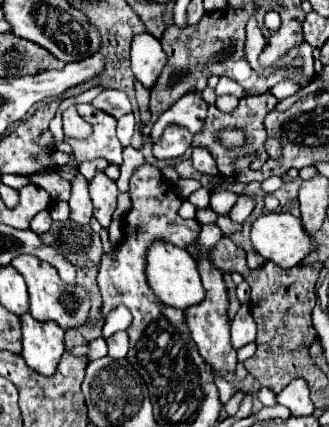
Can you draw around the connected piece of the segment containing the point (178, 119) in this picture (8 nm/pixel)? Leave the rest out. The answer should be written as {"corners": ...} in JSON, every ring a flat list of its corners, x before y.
{"corners":[[188,93,184,95,174,107,170,107,168,111,164,111,156,123,154,123,154,129,152,129,152,141,158,141,164,127,168,125,182,125,182,127,188,127,192,133,198,133,204,125,204,119,206,119,206,109,208,105,200,99,200,93]]}

